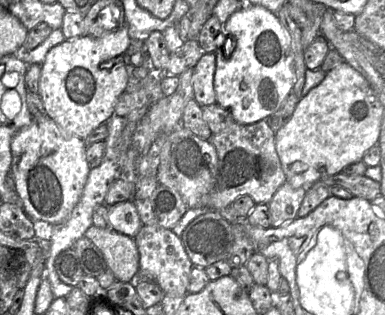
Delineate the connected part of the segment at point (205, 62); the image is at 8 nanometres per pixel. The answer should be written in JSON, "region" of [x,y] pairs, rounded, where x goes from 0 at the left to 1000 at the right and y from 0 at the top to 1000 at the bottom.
{"region":[[[532,165],[501,213],[499,270],[504,317],[522,340],[561,327],[556,286],[558,219],[561,178],[553,165]]]}

